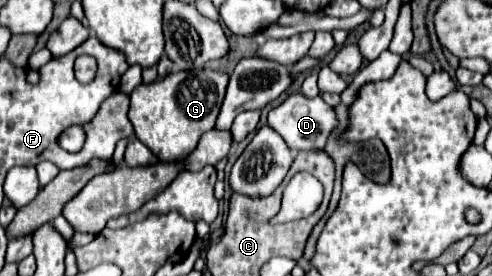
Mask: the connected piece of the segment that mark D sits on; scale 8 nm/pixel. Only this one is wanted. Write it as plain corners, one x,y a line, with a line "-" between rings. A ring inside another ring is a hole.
302,93
288,95
278,107
270,109
268,113
268,125
286,141
290,149
324,149
324,141
332,135
336,129
334,111
330,105
326,105
320,97
306,99

